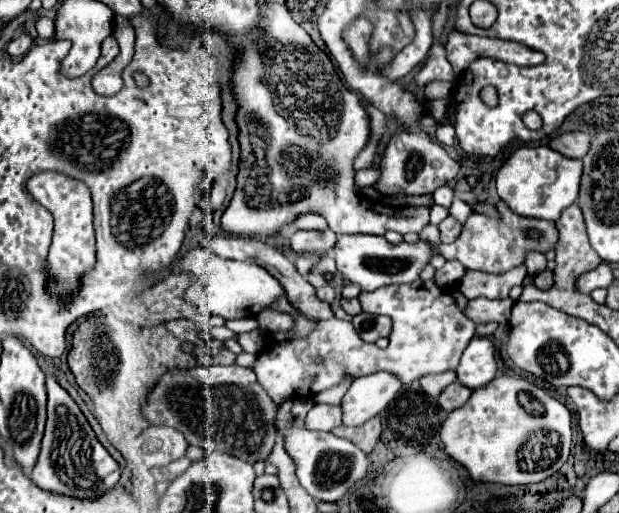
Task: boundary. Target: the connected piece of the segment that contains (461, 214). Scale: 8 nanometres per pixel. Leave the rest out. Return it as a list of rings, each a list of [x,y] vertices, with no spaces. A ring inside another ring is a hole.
[[[453,199],[453,205],[451,205],[451,211],[449,211],[461,225],[465,225],[467,217],[471,215],[471,207],[467,203],[463,203],[461,199]]]

